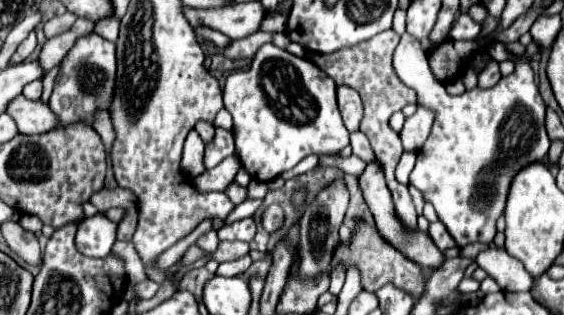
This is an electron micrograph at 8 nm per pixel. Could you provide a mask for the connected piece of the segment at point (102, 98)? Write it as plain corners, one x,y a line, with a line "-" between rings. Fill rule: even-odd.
91,33
75,43
75,47
67,53
61,65
61,73
57,77
53,95
49,99
49,107
59,117
61,127
67,127
75,121
83,119
93,121
93,115
99,107
107,109
115,89
115,43
105,41
103,37

